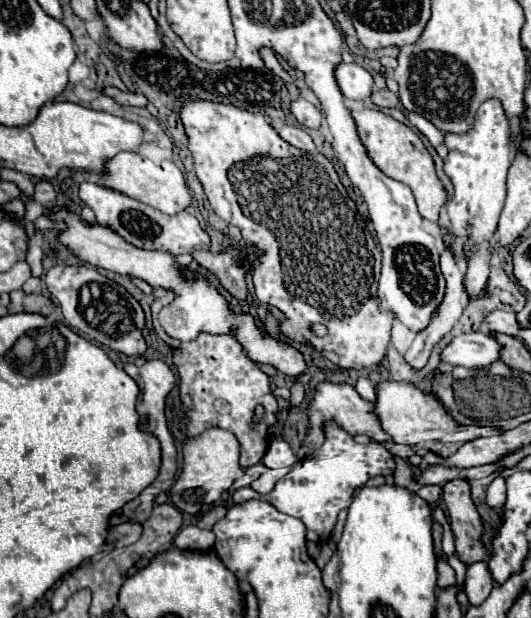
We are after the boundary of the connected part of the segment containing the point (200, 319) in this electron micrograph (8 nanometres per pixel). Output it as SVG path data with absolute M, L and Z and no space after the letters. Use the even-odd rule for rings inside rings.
M52 206L46 210L46 216L54 222L66 222L66 230L60 230L58 242L66 246L70 252L74 252L74 256L80 258L82 262L116 272L120 276L134 276L147 282L153 288L163 288L174 292L175 303L166 308L178 308L178 320L160 320L160 324L172 338L196 340L200 332L232 334L236 342L242 346L242 350L246 352L246 356L258 364L268 364L276 368L278 372L292 378L298 378L308 368L304 354L298 348L294 348L288 340L272 338L266 330L258 328L256 318L252 314L232 312L226 298L218 292L214 284L208 282L206 276L190 270L188 266L182 266L176 260L176 256L172 256L170 252L152 252L152 250L136 248L134 244L120 240L120 236L116 236L116 232L112 232L112 228L108 226L86 224L82 216L72 212L70 206Z

